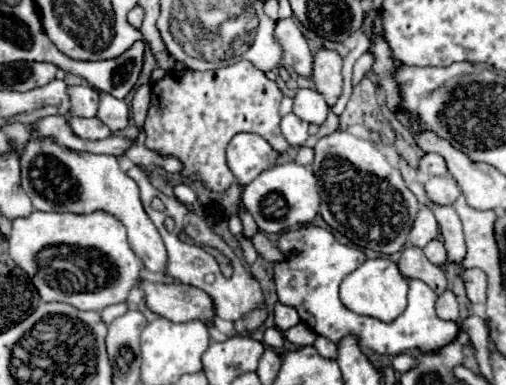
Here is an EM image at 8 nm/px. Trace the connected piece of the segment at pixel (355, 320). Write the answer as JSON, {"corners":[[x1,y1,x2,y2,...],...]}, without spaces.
{"corners":[[306,224,298,230,286,230,278,238,278,248,284,254,284,260,274,264,278,300,296,308,300,320,308,328,332,340,334,344,338,344,346,336,354,336,362,350,368,348,378,354,396,356,404,350,414,350,414,348,422,352,434,352,458,336,458,328,454,322,446,322,436,316,434,302,438,296,422,280,410,280,408,306,390,324,348,310,338,298,338,286,344,280,344,276,350,274,350,270,356,270,366,260,366,254,360,248,350,248,346,244,340,244,334,238,334,234,326,228]]}

